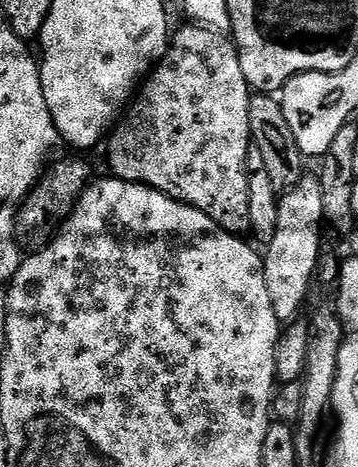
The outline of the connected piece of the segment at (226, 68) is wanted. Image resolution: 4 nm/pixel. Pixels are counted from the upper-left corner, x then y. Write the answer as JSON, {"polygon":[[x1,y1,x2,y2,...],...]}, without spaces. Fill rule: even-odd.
{"polygon":[[186,24,179,31,172,33,169,38,169,45,166,54,159,59,154,70,147,75,145,81,138,87,129,109,122,115,121,121,110,131,106,139,107,162,111,165,110,173,114,177,126,182,140,182,143,186,153,188,173,200,183,202,186,206,197,208,213,220,225,232,230,234,246,235,251,228,249,220,249,176,247,175,247,157,253,149,251,141,251,129,249,128,249,104,253,97,253,91,247,85,245,72,241,72,241,60,235,43,230,37,224,36,218,30,209,30,206,26,198,24]]}

